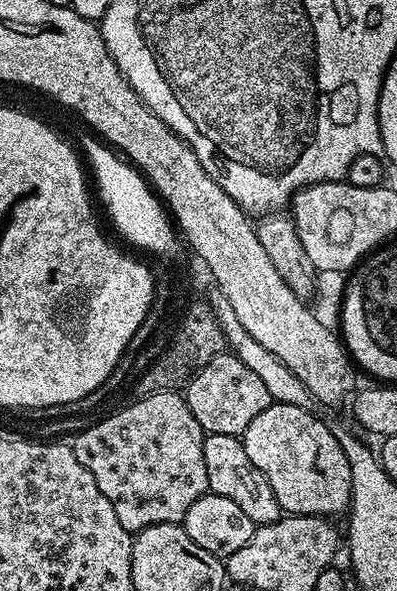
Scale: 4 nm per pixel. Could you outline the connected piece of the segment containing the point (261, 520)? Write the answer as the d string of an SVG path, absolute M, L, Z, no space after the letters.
M207 435L202 448L202 460L206 460L209 491L218 496L226 496L226 500L234 500L234 504L238 504L238 508L242 508L242 512L246 512L246 516L250 516L250 520L257 526L265 526L282 517L274 488L270 488L266 476L262 476L258 468L254 468L254 460L246 456L244 443L237 435Z

